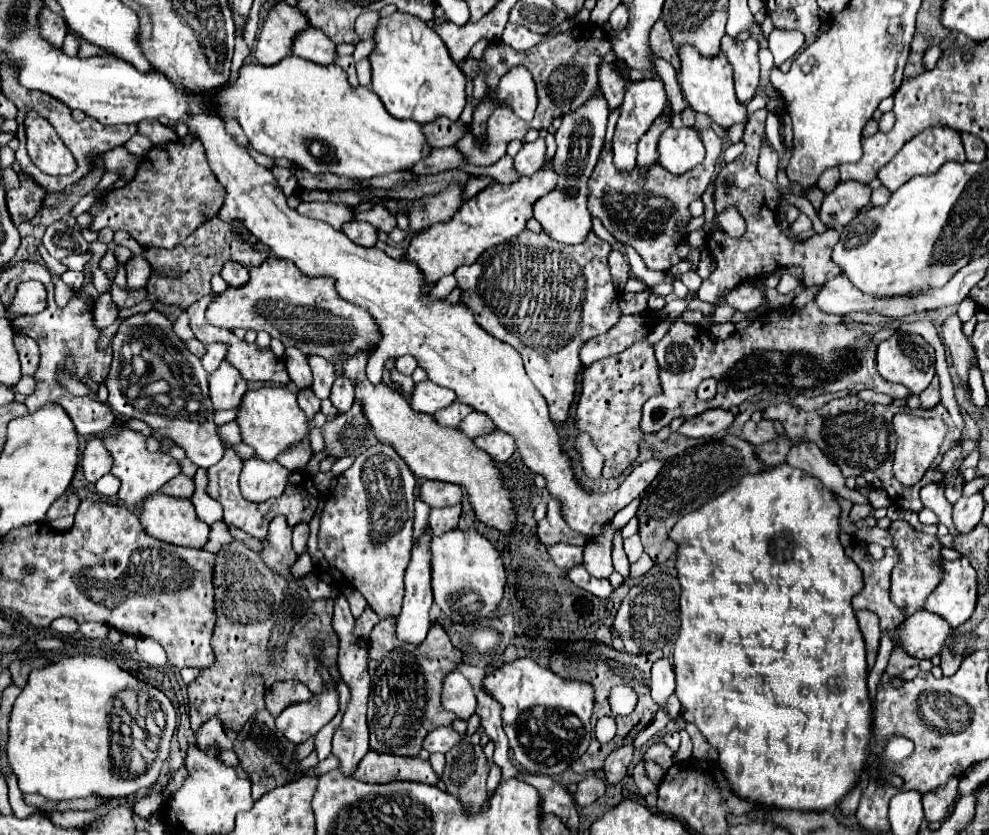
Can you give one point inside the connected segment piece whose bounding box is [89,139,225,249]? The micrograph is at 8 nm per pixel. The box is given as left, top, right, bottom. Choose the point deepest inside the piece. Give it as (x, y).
(174, 192)

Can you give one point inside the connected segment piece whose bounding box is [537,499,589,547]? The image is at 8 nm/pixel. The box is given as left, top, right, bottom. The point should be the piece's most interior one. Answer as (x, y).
(553, 529)

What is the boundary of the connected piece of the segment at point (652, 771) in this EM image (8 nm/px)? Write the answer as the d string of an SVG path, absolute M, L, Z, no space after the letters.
M645 763L645 773L647 773L647 777L655 783L655 785L659 785L661 781L663 781L663 775L665 775L665 771L657 765L657 763Z

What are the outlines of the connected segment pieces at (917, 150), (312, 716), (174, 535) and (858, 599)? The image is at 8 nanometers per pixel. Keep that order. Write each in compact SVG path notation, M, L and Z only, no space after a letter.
M935 127L935 129L925 129L923 133L919 133L917 137L913 137L911 141L905 143L905 147L879 171L879 181L889 189L889 191L897 191L901 185L905 185L909 179L913 179L915 175L931 175L937 173L937 169L941 165L945 165L947 161L955 161L955 163L965 163L965 149L961 145L961 135L949 127Z
M329 685L321 695L315 695L311 701L289 705L277 719L277 729L295 745L307 741L323 725L327 725L339 709L337 691Z
M155 493L149 499L143 501L141 505L143 513L141 513L141 525L145 529L147 535L167 541L171 545L181 545L181 547L193 547L193 549L203 549L205 543L209 541L209 533L211 527L201 521L195 513L195 505L189 499L177 499L177 497L169 497L163 493Z
M841 533L841 535L839 535L839 541L841 541L841 545L843 545L847 557L851 557L851 559L857 563L857 567L863 571L863 583L865 583L865 585L863 585L861 593L853 597L853 609L869 609L869 611L877 613L879 619L881 619L881 629L893 631L893 629L895 629L897 625L901 625L901 621L903 621L903 613L901 613L901 611L891 603L891 599L889 599L889 577L891 577L893 565L897 563L897 557L899 557L897 551L895 551L893 547L889 547L889 549L885 549L885 557L883 557L881 561L875 561L875 559L869 555L867 545L859 543L853 535Z

